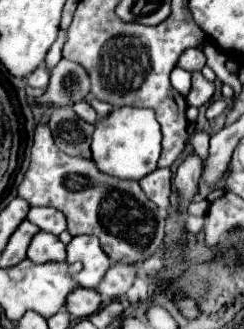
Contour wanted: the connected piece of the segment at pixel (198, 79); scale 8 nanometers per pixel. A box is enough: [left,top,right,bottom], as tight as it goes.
[186,71,214,107]

